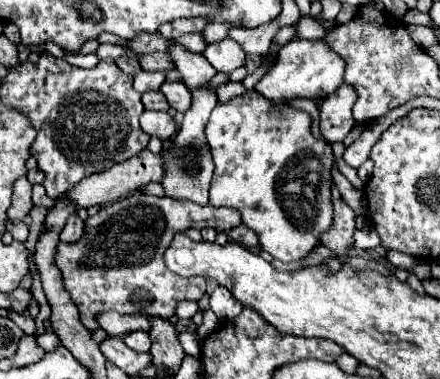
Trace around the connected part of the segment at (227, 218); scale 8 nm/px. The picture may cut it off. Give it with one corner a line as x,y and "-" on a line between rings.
132,194
120,202
100,208
98,214
84,222
84,236
80,242
58,242
54,262
62,272
64,288
80,310
80,322
86,330
96,332
98,314
116,310
118,314
150,314
158,318
174,316
176,304
182,300
198,302
206,292
206,278
180,278
164,266
164,252
174,234
190,228
202,230
206,226
222,232
238,226
240,212
234,208
200,206
168,196

